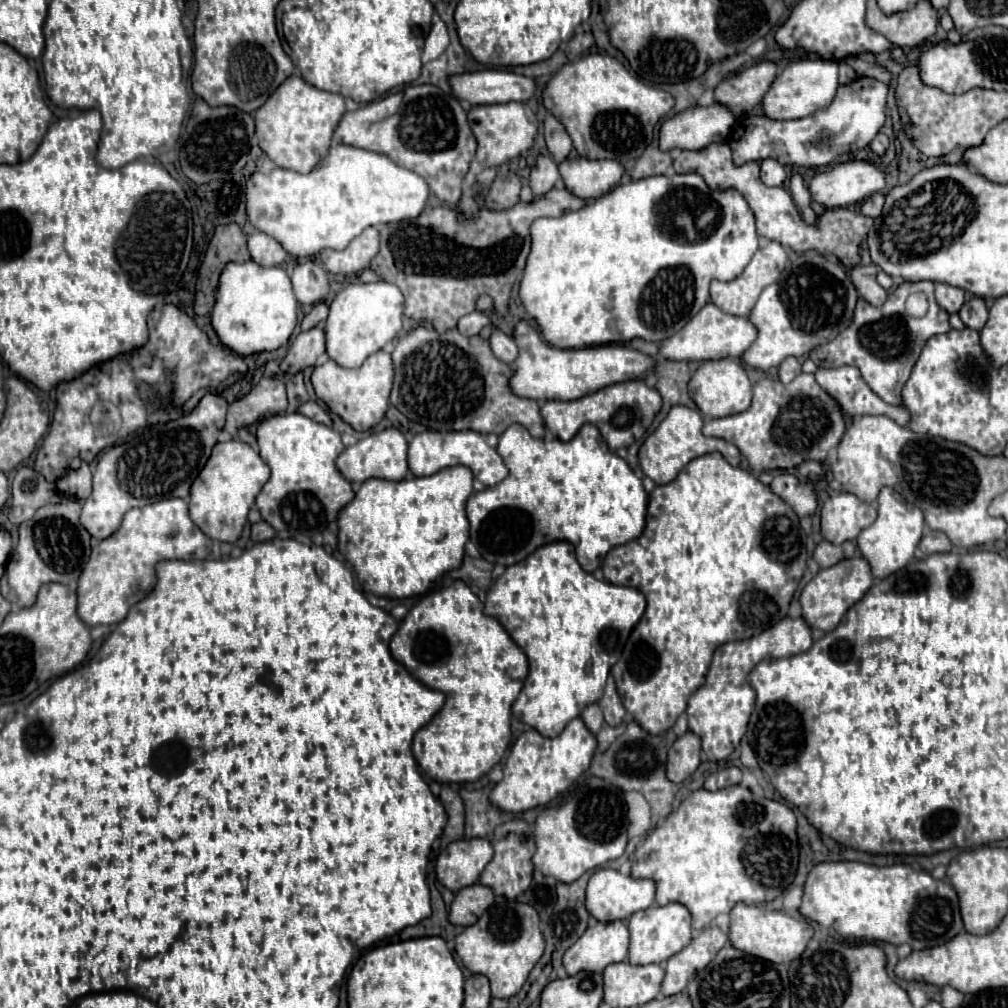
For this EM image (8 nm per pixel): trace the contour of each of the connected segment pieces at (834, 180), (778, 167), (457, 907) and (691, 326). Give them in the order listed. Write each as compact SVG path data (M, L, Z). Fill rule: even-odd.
M847 161L841 165L835 165L819 175L813 177L809 191L811 197L825 205L825 207L847 207L847 205L855 205L857 201L865 201L867 197L871 197L873 193L879 193L885 189L885 169L881 165L875 165L871 161Z
M763 159L761 161L761 181L769 187L775 187L775 185L783 185L783 181L787 179L787 173L785 173L785 167L775 161L775 159Z
M475 883L475 885L469 885L461 891L457 891L455 895L455 901L451 903L451 911L449 911L449 921L453 925L475 925L477 919L483 915L483 911L493 905L495 901L495 893L481 885L481 883Z
M707 303L687 325L661 345L661 357L675 361L707 361L713 357L741 357L757 339L757 327L747 317L723 313L713 303Z

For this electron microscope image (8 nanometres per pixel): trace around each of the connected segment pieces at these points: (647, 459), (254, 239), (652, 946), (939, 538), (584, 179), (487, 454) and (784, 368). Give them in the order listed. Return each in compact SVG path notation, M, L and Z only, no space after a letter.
M673 407L669 411L669 415L663 419L663 423L655 429L655 433L651 433L645 443L639 449L639 463L643 473L653 479L657 485L667 485L669 481L673 481L677 477L677 473L695 457L719 451L733 467L739 467L743 463L743 455L739 453L739 449L723 439L715 439L715 437L705 437L701 433L703 427L703 419L699 415L699 411L693 411L689 407Z
M261 231L253 233L247 245L249 245L251 259L257 261L259 265L281 265L287 259L287 251L283 249L283 245L267 233Z
M681 903L653 905L649 909L637 911L627 919L627 927L631 933L629 945L629 963L631 965L647 965L647 963L663 963L691 941L691 913Z
M927 531L919 543L919 549L925 555L933 555L933 553L949 553L951 551L951 541L945 533L941 531Z
M577 157L577 159L565 159L559 165L559 173L573 189L573 193L581 193L585 199L597 199L609 189L613 189L623 173L625 167L619 161L595 161L587 157Z
M423 431L411 439L409 469L413 475L417 475L417 477L433 475L433 473L439 473L441 469L453 467L453 465L469 467L473 471L475 479L479 479L487 487L497 485L499 481L503 481L509 475L499 453L493 447L489 447L485 437L477 431Z
M787 357L787 359L779 365L779 379L781 379L781 383L793 381L799 373L801 373L801 363L799 363L799 359L795 359L795 357Z

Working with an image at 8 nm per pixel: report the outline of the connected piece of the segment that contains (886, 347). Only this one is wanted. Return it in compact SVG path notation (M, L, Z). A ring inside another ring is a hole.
M905 281L899 287L895 287L895 291L889 293L889 299L881 307L873 307L863 297L859 297L851 325L845 331L841 331L833 341L813 349L809 357L817 367L825 369L837 369L841 365L857 367L875 395L879 395L889 405L901 405L903 403L901 391L927 339L949 331L951 331L949 313L935 301L933 281ZM917 291L923 291L929 297L929 311L925 317L919 319L909 317L905 313L905 299Z

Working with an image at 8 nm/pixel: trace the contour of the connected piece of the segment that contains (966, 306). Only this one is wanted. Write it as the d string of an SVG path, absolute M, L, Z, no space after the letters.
M971 297L969 301L963 303L959 315L961 315L961 319L963 319L963 323L965 323L967 327L981 331L983 325L987 323L989 309L987 309L987 305L985 305L985 299L981 299L981 297Z

